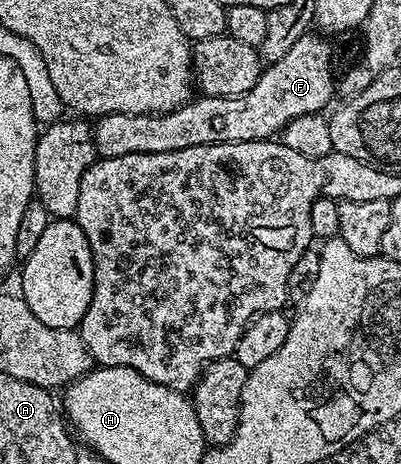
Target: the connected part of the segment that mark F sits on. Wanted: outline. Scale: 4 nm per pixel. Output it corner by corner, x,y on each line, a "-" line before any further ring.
317,31
304,33
295,47
283,55
283,59
262,68
259,83
255,83
251,91
238,97
197,95
170,113
112,113
96,118
92,130
98,158
183,151
183,147
276,138
285,125
291,123
291,119
330,108
329,100
333,97
333,49
324,39

